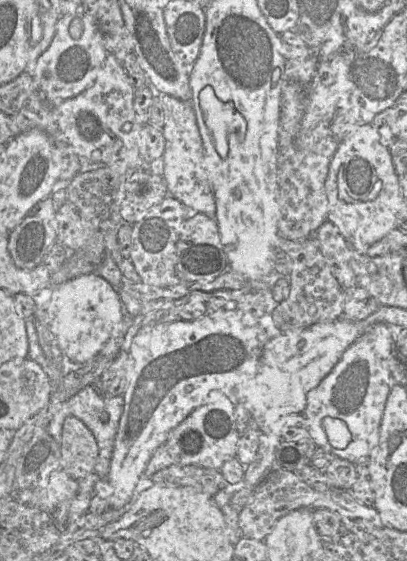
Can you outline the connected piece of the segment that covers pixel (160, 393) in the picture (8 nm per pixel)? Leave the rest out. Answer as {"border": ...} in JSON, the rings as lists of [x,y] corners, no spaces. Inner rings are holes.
{"border":[[[209,301],[207,302],[207,306],[209,307],[207,313],[205,313],[200,318],[195,318],[194,320],[178,319],[176,321],[168,322],[165,324],[141,327],[132,340],[130,354],[134,360],[134,369],[130,377],[127,389],[125,390],[125,393],[123,395],[124,408],[114,442],[111,465],[108,473],[109,482],[114,490],[113,495],[110,499],[110,509],[122,508],[133,498],[135,498],[135,488],[140,478],[144,475],[144,471],[149,460],[151,459],[155,450],[159,446],[166,443],[170,433],[175,427],[177,427],[184,419],[186,419],[196,408],[203,406],[209,402],[215,401],[221,396],[227,396],[234,402],[236,389],[239,387],[239,385],[253,378],[259,368],[259,359],[262,353],[262,348],[264,344],[271,340],[267,338],[265,331],[259,326],[259,324],[256,324],[254,326],[247,326],[243,324],[241,318],[245,312],[239,309],[229,311],[225,308],[222,308],[216,311],[211,311]]]}

